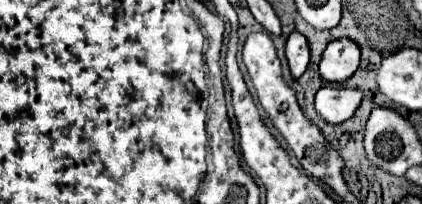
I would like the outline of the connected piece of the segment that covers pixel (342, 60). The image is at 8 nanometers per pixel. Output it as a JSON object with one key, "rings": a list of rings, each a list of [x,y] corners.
{"rings":[[[344,38],[334,40],[326,46],[322,62],[320,62],[320,78],[324,82],[344,82],[348,80],[360,64],[360,48],[356,42]]]}

